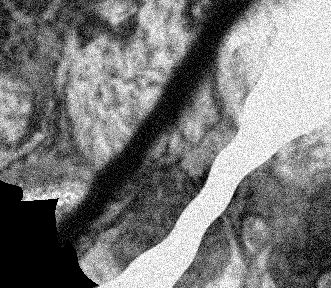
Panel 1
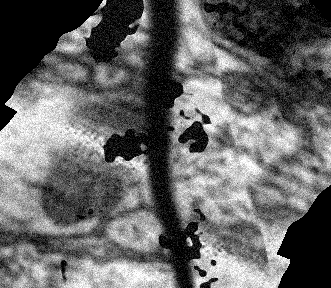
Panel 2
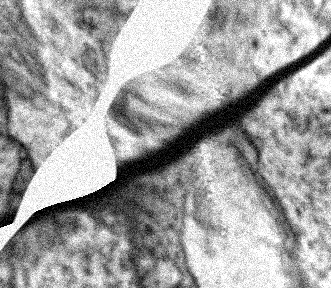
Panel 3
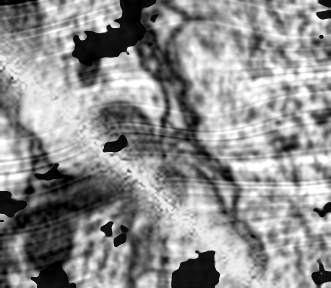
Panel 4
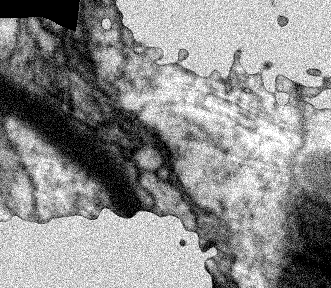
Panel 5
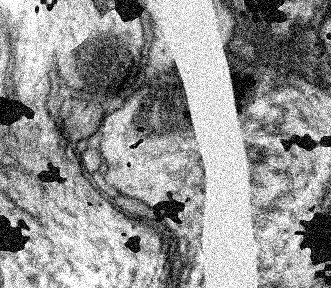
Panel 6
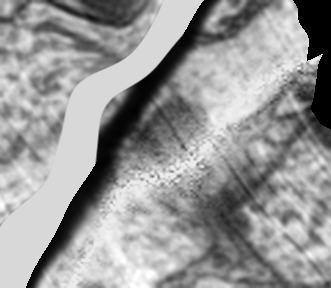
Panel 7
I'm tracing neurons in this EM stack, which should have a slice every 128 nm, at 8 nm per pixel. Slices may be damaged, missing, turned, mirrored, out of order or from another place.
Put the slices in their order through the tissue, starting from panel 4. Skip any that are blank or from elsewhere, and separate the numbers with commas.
4, 3, 7, 6, 2, 5, 1

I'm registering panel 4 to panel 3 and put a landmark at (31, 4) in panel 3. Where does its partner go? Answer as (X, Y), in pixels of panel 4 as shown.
(44, 6)

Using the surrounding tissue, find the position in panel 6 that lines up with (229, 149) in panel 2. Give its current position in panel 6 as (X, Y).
(324, 186)

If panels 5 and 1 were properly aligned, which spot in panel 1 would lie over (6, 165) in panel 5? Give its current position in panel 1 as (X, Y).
(41, 63)

